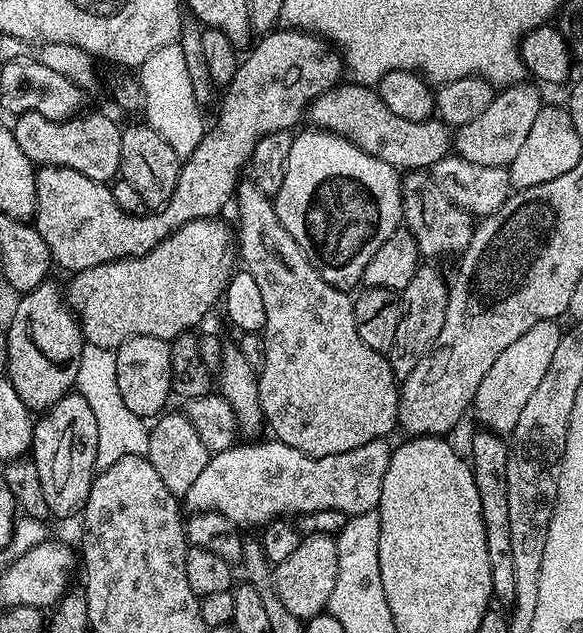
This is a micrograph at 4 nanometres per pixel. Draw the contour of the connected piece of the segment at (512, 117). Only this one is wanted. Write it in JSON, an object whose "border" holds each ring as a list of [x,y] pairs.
{"border":[[[515,84],[499,89],[492,104],[488,104],[488,109],[481,116],[457,127],[452,134],[453,153],[464,160],[472,160],[472,164],[509,167],[510,162],[516,160],[516,155],[520,153],[520,147],[544,105],[542,94],[537,90],[539,87],[526,85]]]}

